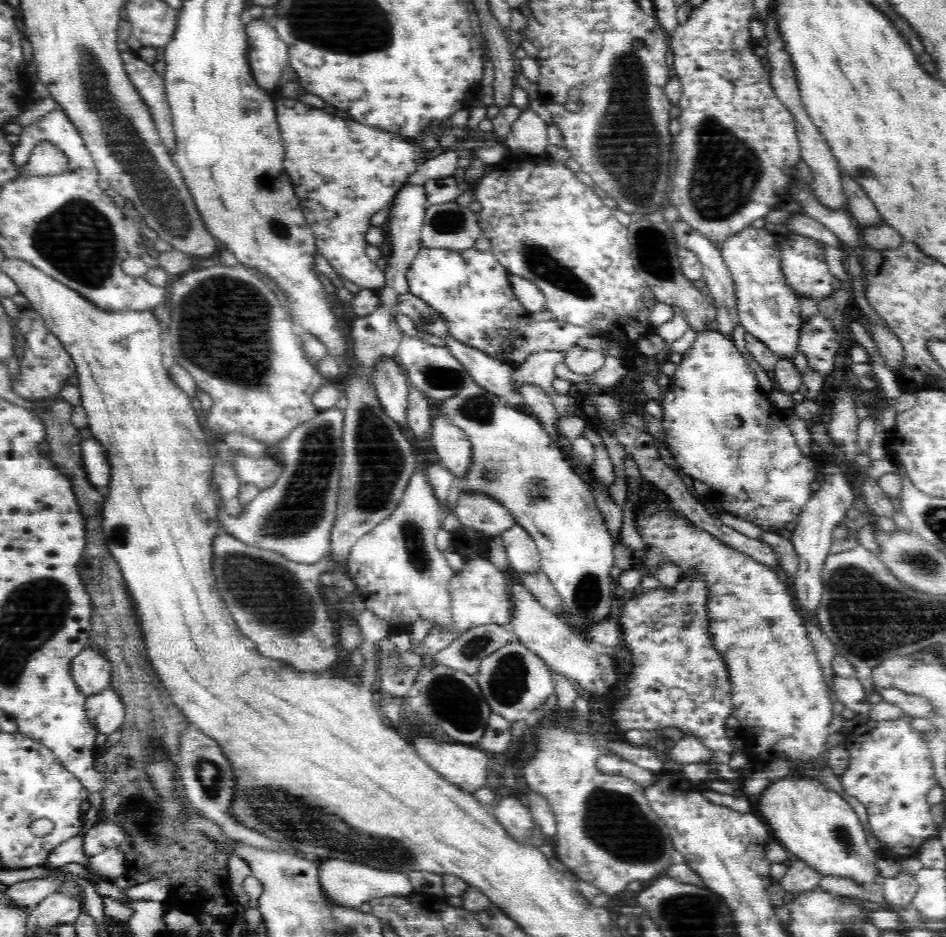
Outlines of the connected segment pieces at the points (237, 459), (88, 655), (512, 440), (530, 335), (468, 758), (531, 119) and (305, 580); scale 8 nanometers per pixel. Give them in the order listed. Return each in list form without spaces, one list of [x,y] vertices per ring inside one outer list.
[[[233,452],[232,467],[234,473],[238,475],[241,484],[253,484],[262,490],[262,488],[270,488],[272,484],[283,474],[283,464],[280,464],[268,456],[264,458],[249,458],[246,455]]]
[[[86,646],[74,657],[71,674],[86,698],[111,685],[111,664],[91,646]]]
[[[476,382],[462,387],[453,398],[445,399],[444,401],[437,403],[435,409],[438,410],[436,414],[444,415],[446,419],[450,420],[450,423],[452,423],[454,427],[462,429],[471,443],[471,468],[467,470],[467,474],[463,477],[465,480],[465,491],[460,493],[486,495],[492,499],[498,500],[498,502],[502,503],[502,506],[506,507],[506,510],[510,511],[510,514],[514,516],[516,524],[524,528],[536,544],[538,552],[540,553],[539,561],[541,564],[541,571],[551,580],[551,583],[555,586],[556,592],[559,594],[565,623],[568,624],[569,627],[582,639],[587,640],[586,628],[588,628],[590,624],[600,622],[600,620],[604,620],[604,618],[610,616],[610,608],[612,608],[612,584],[616,584],[616,580],[610,576],[610,570],[615,566],[613,553],[614,542],[612,541],[612,536],[608,534],[609,528],[604,524],[603,514],[600,512],[600,509],[596,504],[596,499],[594,498],[590,486],[583,482],[574,472],[574,469],[567,462],[562,449],[558,447],[556,441],[550,437],[550,434],[544,432],[544,428],[538,418],[528,412],[518,412],[520,409],[514,409],[514,406],[502,406],[498,397],[492,395],[489,390],[481,387]]]
[[[421,247],[406,273],[409,293],[420,297],[442,315],[442,319],[448,324],[451,336],[513,368],[522,366],[530,355],[537,354],[538,351],[567,351],[577,344],[580,337],[594,338],[594,331],[588,331],[586,327],[566,324],[556,319],[533,321],[531,314],[526,312],[521,300],[515,295],[510,276],[492,251],[478,247],[468,249]]]
[[[416,734],[414,740],[411,741],[416,746],[416,752],[434,769],[441,773],[446,780],[453,781],[458,788],[465,789],[466,792],[472,794],[480,788],[486,787],[486,778],[491,775],[490,763],[491,755],[480,749],[474,750],[474,745],[466,745],[462,743],[448,744],[448,742],[438,742],[432,740],[432,736],[420,736]]]
[[[522,109],[521,115],[511,126],[504,145],[509,151],[520,154],[545,155],[548,146],[547,124],[532,109]]]
[[[224,534],[218,535],[218,540],[214,540],[213,561],[213,575],[217,580],[222,600],[242,634],[256,642],[258,652],[262,656],[281,660],[298,672],[310,674],[329,674],[334,667],[340,666],[336,640],[339,624],[330,620],[328,606],[316,588],[318,578],[326,572],[326,564],[322,560],[319,560],[318,564],[300,564],[288,560],[278,552],[248,546],[238,538]]]

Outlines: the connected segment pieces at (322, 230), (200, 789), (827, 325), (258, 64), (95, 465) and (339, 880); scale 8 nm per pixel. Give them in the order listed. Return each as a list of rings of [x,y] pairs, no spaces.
[[[278,98],[275,107],[281,137],[284,140],[283,165],[286,166],[286,174],[294,184],[296,200],[302,206],[307,223],[314,229],[319,253],[344,279],[354,282],[355,286],[368,288],[379,294],[384,288],[385,271],[378,269],[376,263],[364,254],[364,248],[368,245],[365,236],[371,227],[370,219],[393,203],[395,194],[406,184],[406,178],[418,170],[420,160],[434,156],[435,153],[424,149],[420,142],[410,143],[405,137],[368,128],[354,120],[336,118],[322,110],[300,104],[298,98]]]
[[[190,724],[182,734],[180,734],[180,748],[176,754],[176,763],[180,773],[181,788],[184,790],[185,798],[197,812],[202,816],[209,817],[213,820],[225,836],[233,840],[244,840],[250,845],[257,845],[264,851],[283,850],[282,845],[273,841],[266,835],[260,836],[260,832],[254,832],[252,828],[246,828],[244,824],[238,823],[234,815],[230,814],[230,804],[234,798],[234,771],[230,768],[230,762],[226,760],[226,755],[218,744],[210,744],[210,737],[202,734],[200,729]]]
[[[819,312],[802,323],[799,349],[806,355],[810,369],[824,375],[834,370],[842,334],[836,333],[832,321],[825,319]]]
[[[249,19],[247,34],[249,35],[251,50],[248,53],[250,71],[262,90],[272,91],[278,87],[278,80],[280,80],[282,72],[285,72],[285,69],[289,66],[288,46],[277,36],[274,28],[268,26],[262,20],[254,22],[254,20]]]
[[[90,437],[82,442],[81,455],[83,456],[83,466],[90,483],[95,487],[106,491],[110,484],[111,467],[108,464],[106,451],[102,444],[94,437]]]
[[[322,860],[318,862],[318,874],[320,888],[324,896],[336,907],[354,908],[369,900],[381,897],[402,897],[413,891],[408,873],[383,871],[376,868],[368,868],[365,864],[356,864],[344,860]]]

